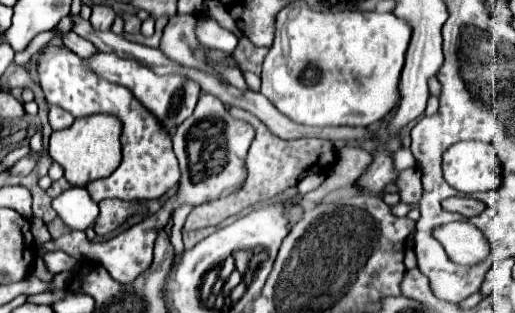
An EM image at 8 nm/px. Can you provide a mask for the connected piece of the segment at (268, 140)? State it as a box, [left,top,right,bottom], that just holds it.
[184,107,336,231]

